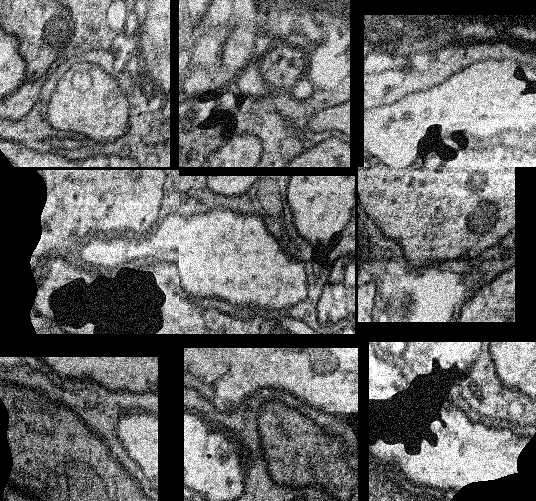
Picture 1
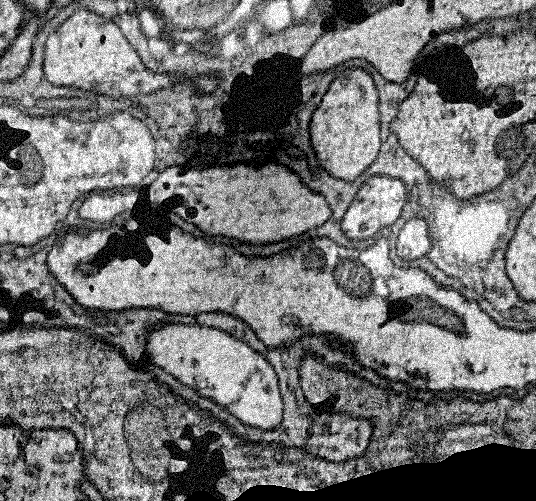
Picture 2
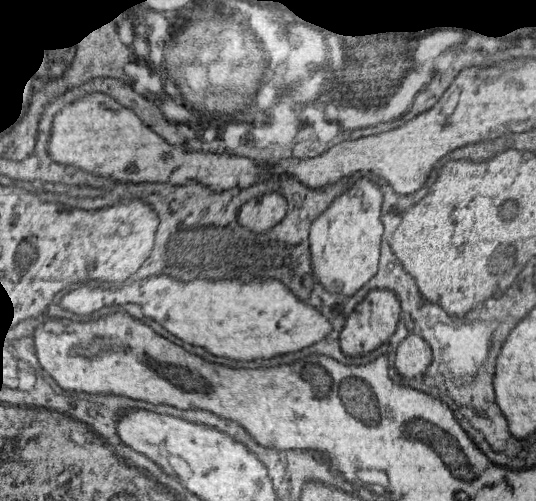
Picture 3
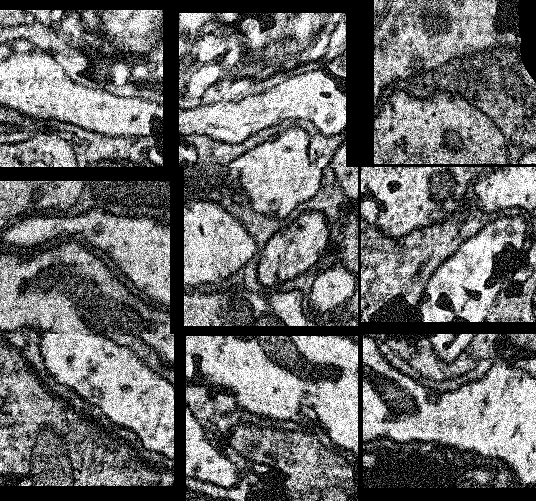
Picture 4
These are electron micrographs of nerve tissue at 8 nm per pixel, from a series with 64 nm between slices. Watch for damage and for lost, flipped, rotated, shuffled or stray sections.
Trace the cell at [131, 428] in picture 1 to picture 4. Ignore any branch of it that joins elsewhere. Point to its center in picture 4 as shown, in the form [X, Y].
[135, 397]

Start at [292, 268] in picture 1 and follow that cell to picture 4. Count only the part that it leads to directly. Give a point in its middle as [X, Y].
[190, 241]

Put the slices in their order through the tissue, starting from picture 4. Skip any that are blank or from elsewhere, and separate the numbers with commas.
4, 3, 2, 1

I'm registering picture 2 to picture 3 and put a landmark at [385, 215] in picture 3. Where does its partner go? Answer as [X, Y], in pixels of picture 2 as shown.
[384, 106]

